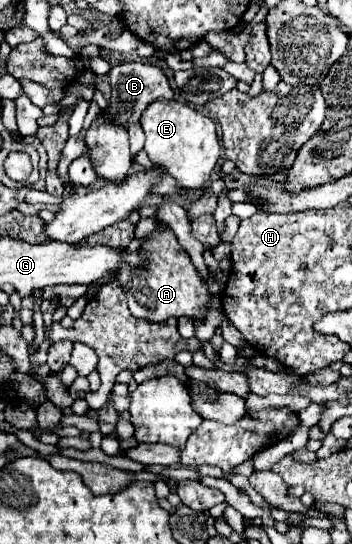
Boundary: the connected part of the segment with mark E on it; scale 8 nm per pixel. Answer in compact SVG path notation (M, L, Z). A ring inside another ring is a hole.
M158 99L146 107L140 117L140 125L146 135L144 151L156 167L172 175L176 179L176 185L182 189L206 187L222 153L222 145L216 135L216 125L210 117L198 113L186 103Z

